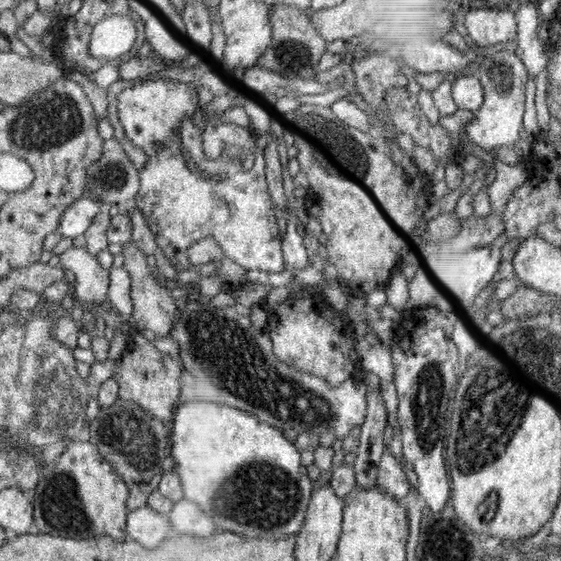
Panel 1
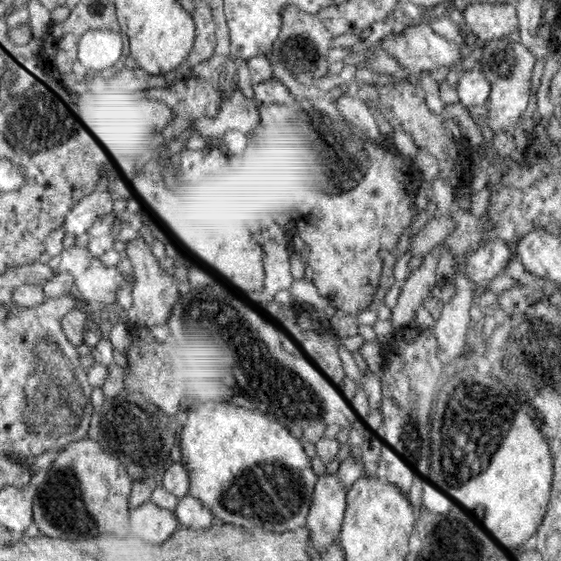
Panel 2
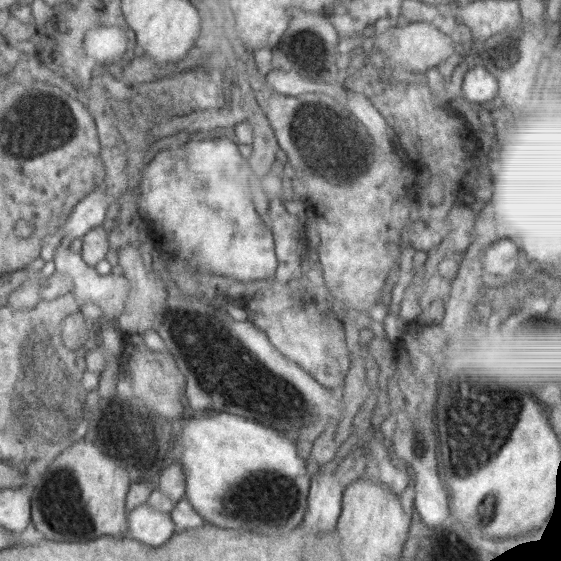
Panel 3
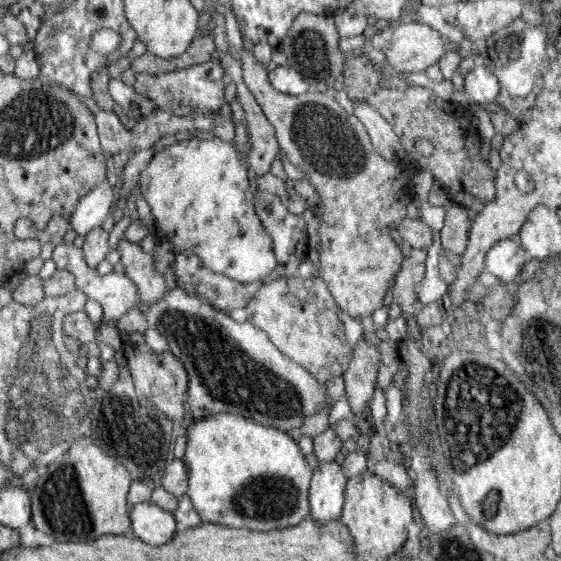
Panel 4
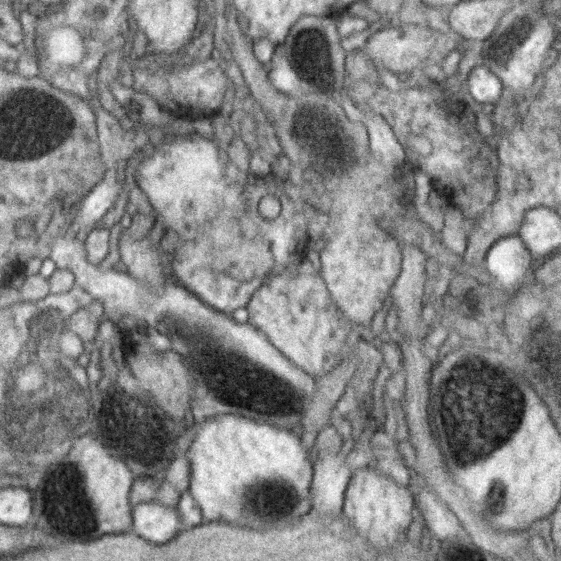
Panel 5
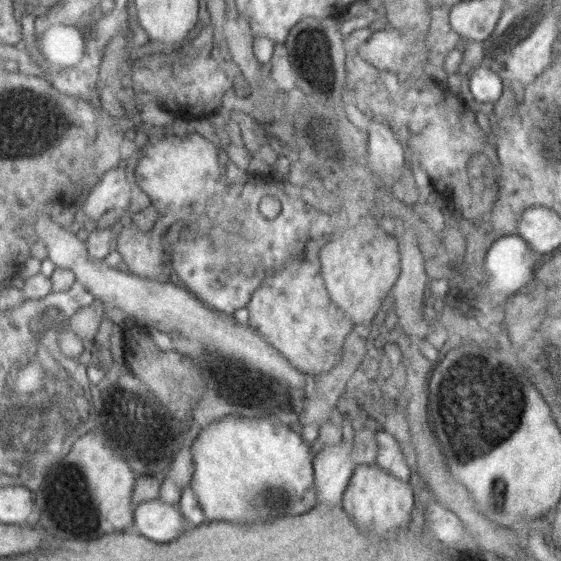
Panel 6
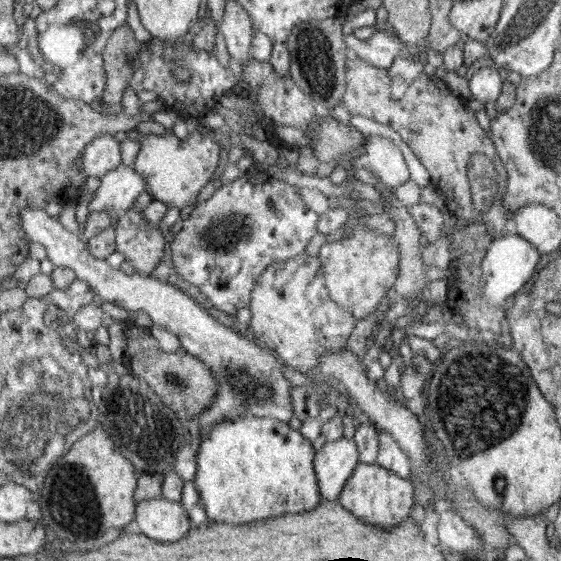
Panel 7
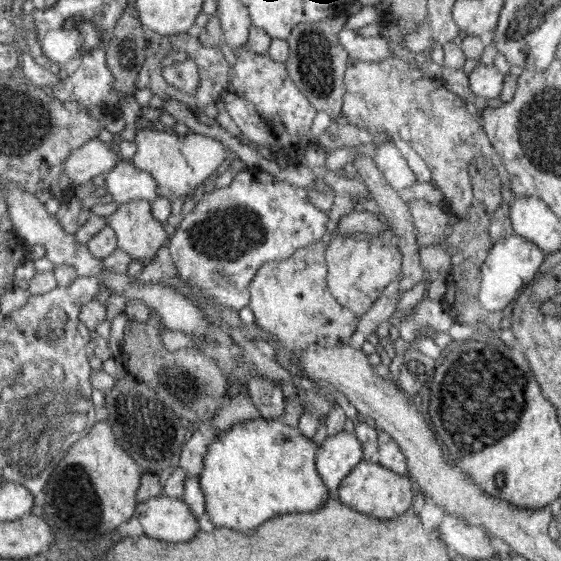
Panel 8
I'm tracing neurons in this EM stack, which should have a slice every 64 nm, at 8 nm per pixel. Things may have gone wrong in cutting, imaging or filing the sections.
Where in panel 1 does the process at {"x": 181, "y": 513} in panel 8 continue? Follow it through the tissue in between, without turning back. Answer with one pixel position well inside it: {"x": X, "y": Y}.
{"x": 151, "y": 530}

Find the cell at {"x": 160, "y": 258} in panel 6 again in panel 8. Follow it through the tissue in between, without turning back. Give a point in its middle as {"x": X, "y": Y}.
{"x": 139, "y": 234}

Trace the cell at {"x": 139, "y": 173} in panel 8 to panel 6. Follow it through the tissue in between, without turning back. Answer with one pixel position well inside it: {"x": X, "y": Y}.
{"x": 114, "y": 191}

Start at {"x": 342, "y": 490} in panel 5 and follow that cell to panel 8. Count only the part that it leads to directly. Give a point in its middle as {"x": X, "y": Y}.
{"x": 341, "y": 452}

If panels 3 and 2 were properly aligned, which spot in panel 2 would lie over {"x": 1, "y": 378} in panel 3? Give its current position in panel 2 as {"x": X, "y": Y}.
{"x": 6, "y": 373}

